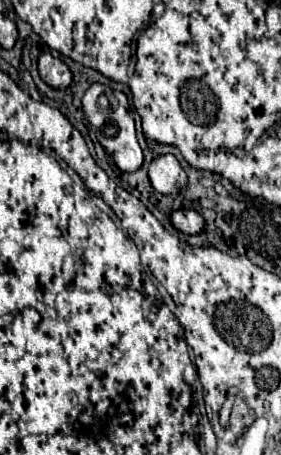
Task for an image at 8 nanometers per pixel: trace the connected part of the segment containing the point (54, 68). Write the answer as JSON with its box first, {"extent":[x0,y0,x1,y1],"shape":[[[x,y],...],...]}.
{"extent":[38,52,72,88],"shape":[[[50,52],[40,54],[38,70],[40,78],[52,88],[68,88],[72,82],[72,72],[68,70],[68,66],[60,58],[54,58]]]}

